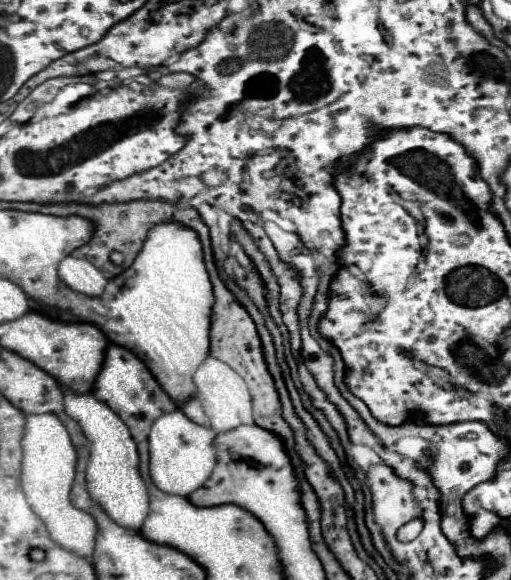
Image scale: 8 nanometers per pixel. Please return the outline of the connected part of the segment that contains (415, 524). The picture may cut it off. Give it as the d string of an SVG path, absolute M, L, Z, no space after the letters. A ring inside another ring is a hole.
M411 520L411 522L407 522L405 526L399 528L397 538L403 540L403 542L409 542L409 540L417 538L417 534L421 532L421 528L423 528L423 520Z

